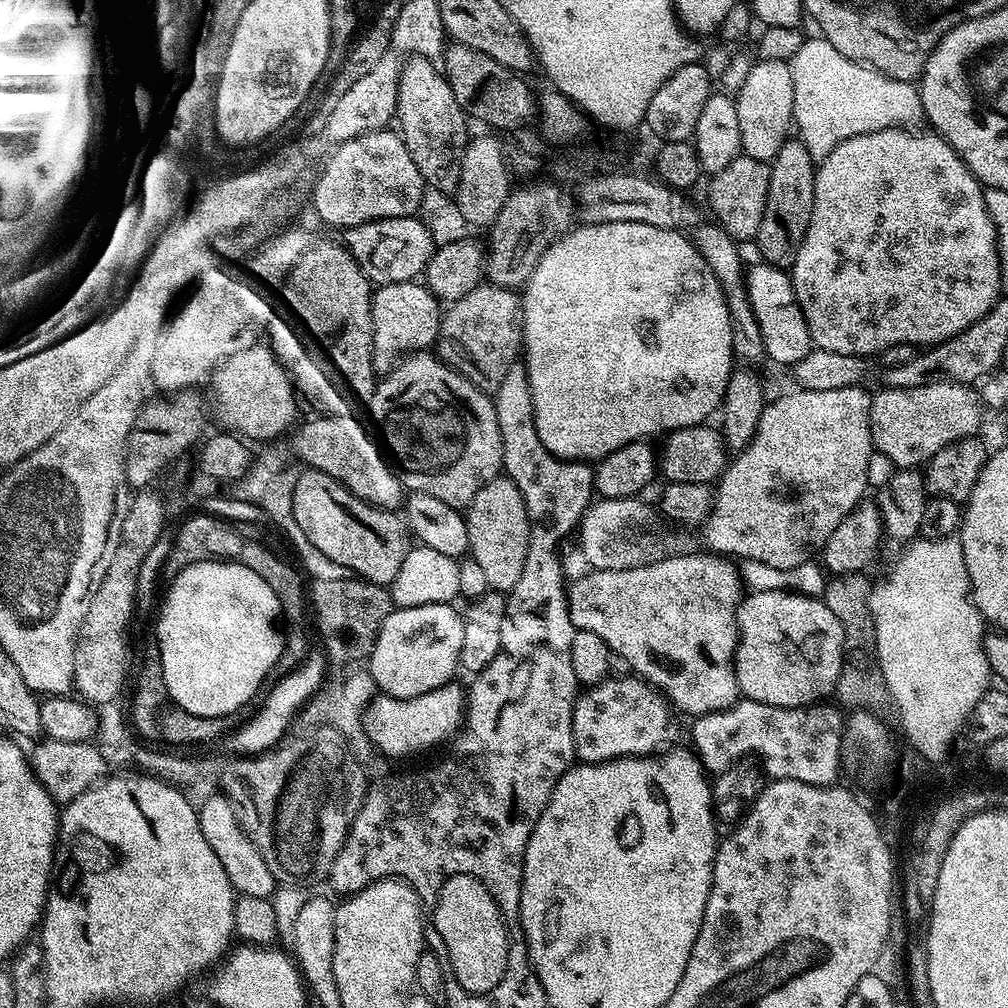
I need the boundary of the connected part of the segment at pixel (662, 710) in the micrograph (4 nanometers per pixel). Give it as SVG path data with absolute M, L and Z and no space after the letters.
M612 674L590 684L577 683L573 687L568 700L568 721L570 742L576 756L602 757L607 760L619 760L621 756L650 756L659 753L669 743L667 740L672 736L672 728L668 723L672 720L673 712L669 701L648 681L635 674L627 675Z

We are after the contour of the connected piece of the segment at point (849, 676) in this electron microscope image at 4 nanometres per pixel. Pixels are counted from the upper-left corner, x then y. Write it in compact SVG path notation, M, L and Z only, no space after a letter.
M847 572L841 576L832 576L824 585L824 604L830 606L834 616L840 621L843 630L843 664L836 684L835 697L841 707L848 710L880 710L889 701L888 687L882 676L880 664L877 662L877 632L874 630L873 611L870 610L873 581L867 580L864 572Z

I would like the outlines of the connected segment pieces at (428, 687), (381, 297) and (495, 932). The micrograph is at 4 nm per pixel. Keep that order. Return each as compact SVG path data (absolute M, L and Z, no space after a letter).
M426 602L426 606L414 606L414 610L401 612L389 611L388 617L378 626L368 652L362 657L363 675L368 677L370 686L378 690L381 701L396 702L399 706L416 704L431 696L447 693L448 683L461 671L460 655L462 654L462 630L465 626L463 612L459 603Z
M381 279L376 286L376 365L381 377L391 378L440 343L446 311L442 301L419 280Z
M452 875L443 883L432 908L432 928L444 944L449 969L470 993L488 993L505 976L511 952L507 921L482 882L472 875Z

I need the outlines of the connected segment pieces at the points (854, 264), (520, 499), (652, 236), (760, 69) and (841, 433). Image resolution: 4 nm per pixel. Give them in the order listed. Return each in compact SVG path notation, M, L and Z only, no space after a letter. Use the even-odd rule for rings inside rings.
M897 126L870 134L858 134L834 146L825 160L819 161L814 178L814 210L810 214L810 226L806 226L802 246L798 246L796 261L790 269L796 301L806 318L806 326L815 347L834 350L834 354L872 358L875 352L876 355L883 354L890 346L899 344L941 344L943 340L954 338L954 334L966 330L966 326L978 322L978 318L987 314L1002 295L996 227L986 210L984 188L966 166L964 159L942 137L931 130L912 131L916 130Z
M507 478L490 482L486 490L470 509L470 540L478 558L486 566L488 583L496 584L502 589L510 589L530 558L530 538L532 523L528 513L528 500L518 484ZM472 515L472 516L471 516Z
M594 222L593 224L573 223L567 227L559 235L548 240L546 246L540 252L538 258L534 262L534 266L530 270L530 274L524 279L523 284L518 289L520 303L518 306L518 327L520 330L520 364L523 366L525 376L530 386L530 394L534 402L534 418L538 426L538 434L542 438L544 445L554 454L558 454L564 460L574 461L576 463L599 465L602 458L606 458L610 454L614 454L614 450L618 450L622 446L626 446L635 440L645 438L659 437L661 434L672 432L675 428L689 428L695 424L705 423L709 419L708 415L712 411L719 409L724 402L724 391L726 390L726 382L730 378L734 367L734 357L732 354L732 315L728 312L728 303L724 297L723 290L720 289L718 278L714 278L714 274L710 270L710 266L706 266L706 262L702 258L702 254L698 254L696 245L683 231L675 228L663 228L662 226L646 226L642 222Z
M757 59L752 65L746 82L734 94L738 110L738 130L742 134L741 153L750 158L772 161L782 150L794 128L794 74L787 60Z
M859 384L842 386L836 390L810 390L800 388L796 392L788 392L780 396L776 401L765 403L762 410L762 418L758 418L758 430L751 442L740 452L735 453L734 459L725 467L718 483L714 488L712 498L712 509L704 520L702 531L704 531L705 549L716 554L723 554L729 558L737 558L741 561L753 560L754 562L766 562L766 566L774 566L777 570L790 570L794 566L802 566L807 560L813 559L823 549L824 543L838 530L838 522L854 510L860 501L865 499L870 485L866 478L866 466L870 462L870 454L874 451L872 443L872 398L873 393L867 392L867 387Z

